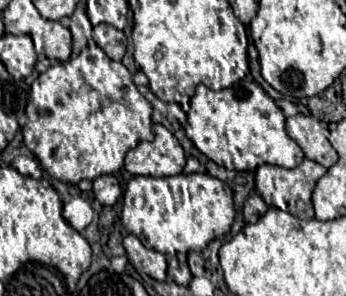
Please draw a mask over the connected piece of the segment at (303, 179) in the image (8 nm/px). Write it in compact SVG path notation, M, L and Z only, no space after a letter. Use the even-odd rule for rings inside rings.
M303 160L297 168L279 168L279 166L271 166L271 164L263 164L259 166L257 174L255 174L255 190L259 192L259 196L265 200L265 204L281 208L301 220L309 220L313 218L313 204L311 204L311 192L315 188L315 182L327 172L325 166L313 162L313 160Z

